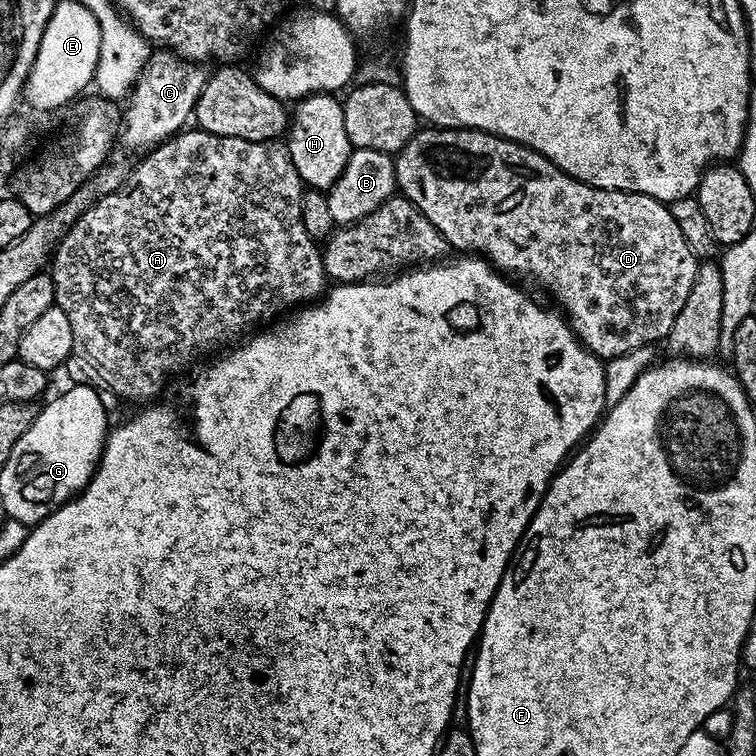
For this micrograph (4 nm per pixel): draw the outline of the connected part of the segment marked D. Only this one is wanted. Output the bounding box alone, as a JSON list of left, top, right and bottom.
[394,127,698,362]

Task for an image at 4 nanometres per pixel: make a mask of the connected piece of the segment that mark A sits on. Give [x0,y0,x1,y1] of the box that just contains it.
[50,130,326,401]

